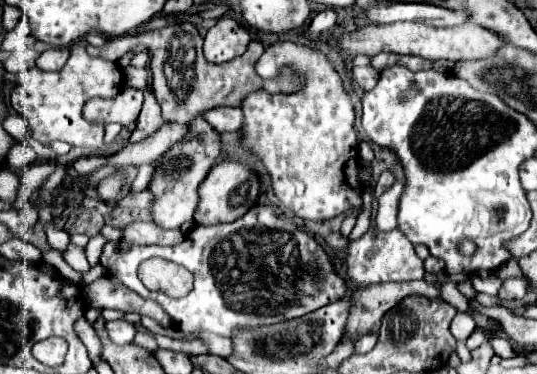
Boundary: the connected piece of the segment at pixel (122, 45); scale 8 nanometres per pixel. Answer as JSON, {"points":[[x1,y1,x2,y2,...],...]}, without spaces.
{"points":[[173,24,173,26,165,26,161,30,153,30,147,34,139,34,139,36,123,36,123,38,109,38,107,46,95,48,91,44,87,44,87,52,91,56,99,56,111,62,117,62,123,52,127,52,133,46,147,46,147,50,151,52,151,76,153,76,153,88,155,88,155,96,157,102,163,110,163,120,167,122,177,122,177,124,189,124,191,118,195,118,195,114,203,114,205,110,211,110,215,106,241,106,241,100,249,94,255,92,259,88,265,86,267,92,275,94,275,92,295,92,299,88,297,78,291,74,289,68,281,70,281,76,273,78,273,80,261,80,255,74,255,60,263,54,263,44,259,40,253,40,247,48,247,52,239,58,233,58,229,62,223,64,213,64,207,62,203,56,203,38,199,36,197,28,193,24]]}

